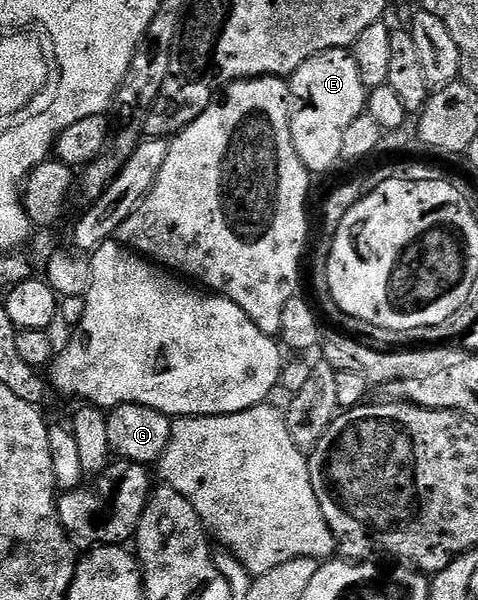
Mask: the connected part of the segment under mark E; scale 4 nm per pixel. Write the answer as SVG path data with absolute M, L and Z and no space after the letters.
M346 48L325 50L309 58L289 78L291 137L301 162L312 174L327 172L343 160L341 142L353 118L364 115L368 89L357 74L357 62Z

